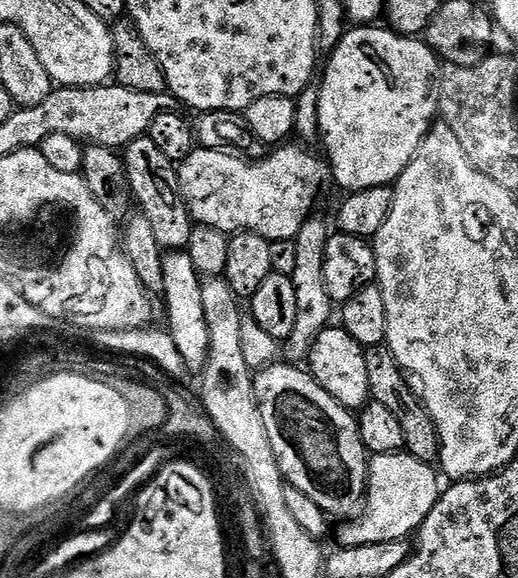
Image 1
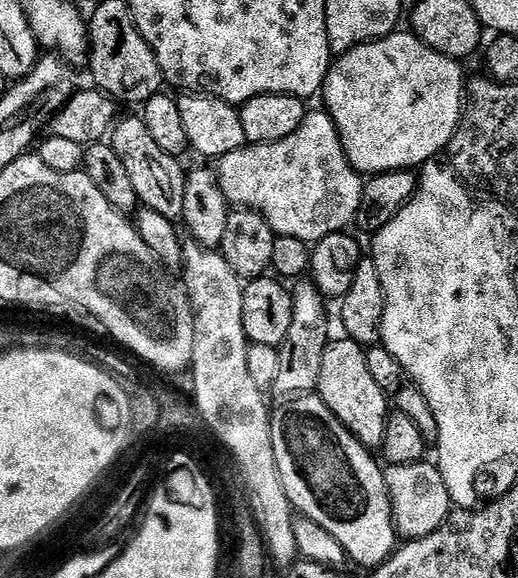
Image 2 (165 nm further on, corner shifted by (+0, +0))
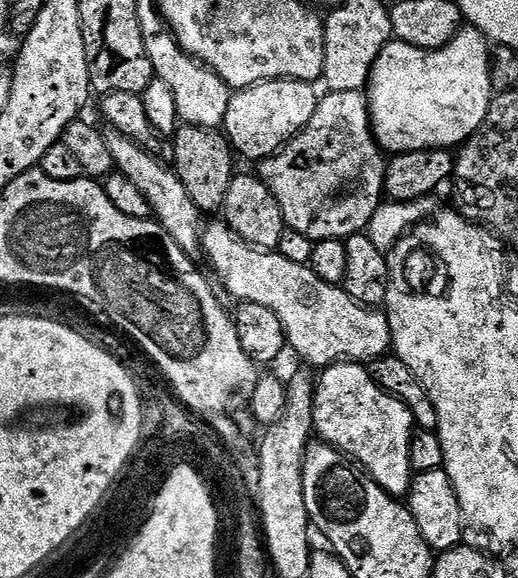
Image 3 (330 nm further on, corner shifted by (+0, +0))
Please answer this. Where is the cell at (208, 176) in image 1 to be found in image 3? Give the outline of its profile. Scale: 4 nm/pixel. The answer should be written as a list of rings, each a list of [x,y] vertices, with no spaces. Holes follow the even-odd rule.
[[[359,91],[328,92],[314,110],[314,118],[294,137],[289,144],[274,156],[259,165],[259,179],[270,190],[284,215],[285,225],[313,242],[322,240],[343,241],[349,236],[363,233],[370,218],[382,203],[384,190],[385,157],[372,136],[372,125],[368,123],[368,106]],[[352,124],[362,124],[360,140]]]

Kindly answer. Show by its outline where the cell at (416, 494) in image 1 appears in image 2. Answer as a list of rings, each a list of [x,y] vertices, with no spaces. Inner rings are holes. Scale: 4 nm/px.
[[[428,463],[406,466],[394,464],[384,468],[384,481],[392,499],[392,518],[396,521],[397,533],[405,541],[421,540],[434,534],[434,530],[446,522],[449,512],[454,508],[439,467],[435,463]]]

